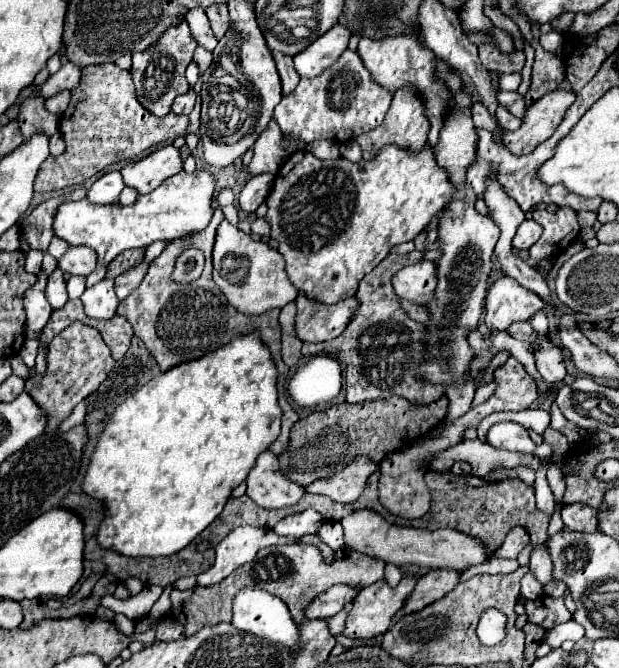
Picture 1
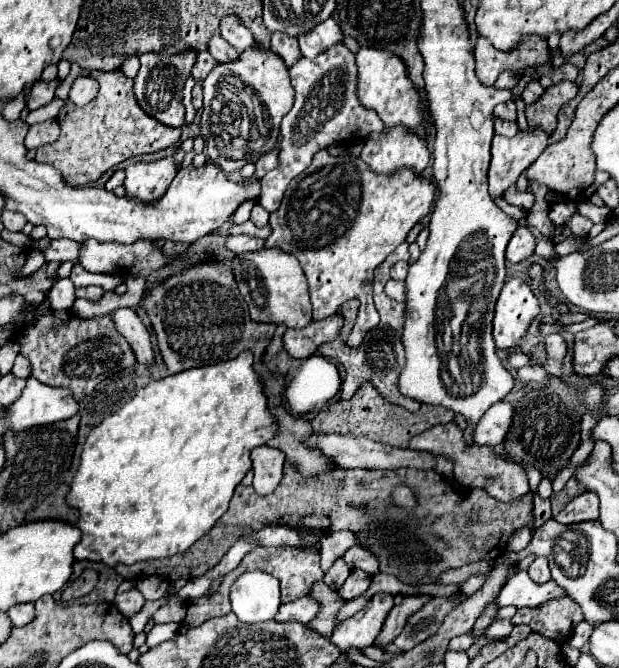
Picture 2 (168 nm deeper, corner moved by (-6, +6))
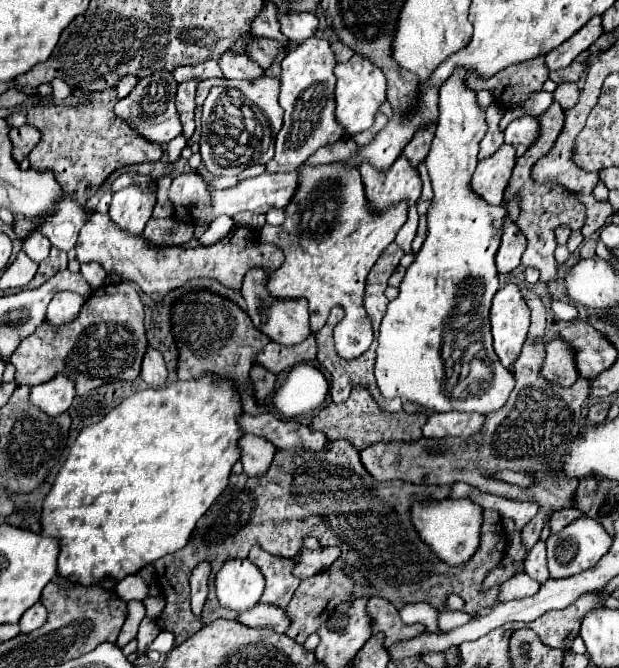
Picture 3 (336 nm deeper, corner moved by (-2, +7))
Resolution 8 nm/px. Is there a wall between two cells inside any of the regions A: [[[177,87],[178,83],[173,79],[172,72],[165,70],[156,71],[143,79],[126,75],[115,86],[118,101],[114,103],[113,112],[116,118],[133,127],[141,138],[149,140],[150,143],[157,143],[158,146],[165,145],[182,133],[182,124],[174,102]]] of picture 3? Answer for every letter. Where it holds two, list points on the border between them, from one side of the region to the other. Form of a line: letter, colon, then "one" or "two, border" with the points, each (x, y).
A: two, border (138, 79), (130, 92), (118, 100)

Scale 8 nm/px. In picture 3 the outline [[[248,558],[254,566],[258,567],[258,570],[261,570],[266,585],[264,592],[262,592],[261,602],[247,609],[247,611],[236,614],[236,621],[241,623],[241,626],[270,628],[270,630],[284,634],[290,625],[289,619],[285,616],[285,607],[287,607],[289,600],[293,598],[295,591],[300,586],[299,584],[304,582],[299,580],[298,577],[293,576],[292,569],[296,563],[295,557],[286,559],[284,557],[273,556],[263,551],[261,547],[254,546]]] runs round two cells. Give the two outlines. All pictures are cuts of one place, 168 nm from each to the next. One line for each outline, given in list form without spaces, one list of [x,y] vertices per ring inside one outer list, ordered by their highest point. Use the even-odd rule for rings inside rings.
[[[252,547],[249,553],[249,561],[261,570],[265,578],[265,590],[262,592],[262,604],[281,607],[285,610],[289,600],[293,598],[295,591],[304,581],[294,577],[292,569],[296,563],[294,558],[284,558],[270,555],[261,547]]]
[[[262,602],[247,609],[247,611],[236,614],[236,621],[241,623],[241,626],[270,628],[270,630],[282,634],[287,631],[290,625],[289,619],[285,616],[285,610],[281,607],[262,604]]]

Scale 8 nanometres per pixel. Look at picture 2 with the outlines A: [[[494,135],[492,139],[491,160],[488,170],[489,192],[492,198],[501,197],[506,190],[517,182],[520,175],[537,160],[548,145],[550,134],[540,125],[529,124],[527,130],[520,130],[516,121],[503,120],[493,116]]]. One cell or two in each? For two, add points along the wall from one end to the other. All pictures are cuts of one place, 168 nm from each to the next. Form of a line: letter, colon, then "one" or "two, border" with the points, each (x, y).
A: two, border (519, 130), (511, 136), (495, 134)

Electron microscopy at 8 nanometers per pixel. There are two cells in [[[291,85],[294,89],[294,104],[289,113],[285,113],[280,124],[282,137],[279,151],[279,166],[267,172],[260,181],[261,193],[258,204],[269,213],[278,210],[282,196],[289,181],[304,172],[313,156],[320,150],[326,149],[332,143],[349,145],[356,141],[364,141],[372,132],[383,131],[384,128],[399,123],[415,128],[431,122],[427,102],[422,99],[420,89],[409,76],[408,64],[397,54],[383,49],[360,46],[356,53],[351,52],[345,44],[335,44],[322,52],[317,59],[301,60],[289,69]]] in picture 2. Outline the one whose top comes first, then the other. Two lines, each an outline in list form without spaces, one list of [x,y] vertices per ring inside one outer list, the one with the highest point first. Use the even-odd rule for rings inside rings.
[[[340,43],[322,52],[317,59],[301,57],[301,60],[289,69],[290,82],[294,89],[294,104],[289,113],[285,113],[280,124],[282,140],[279,166],[267,172],[260,181],[258,204],[267,212],[278,210],[289,181],[304,172],[317,152],[336,142],[342,145],[363,142],[372,132],[386,128],[379,114],[361,104],[357,97],[358,67],[355,56],[356,53]]]
[[[360,46],[356,52],[356,64],[358,67],[358,85],[357,97],[361,104],[367,108],[372,108],[379,114],[386,127],[394,126],[399,123],[415,128],[416,126],[424,126],[431,122],[430,111],[428,111],[427,102],[422,99],[420,89],[414,84],[409,76],[408,64],[397,54],[385,51],[383,49],[372,48],[368,46]]]

